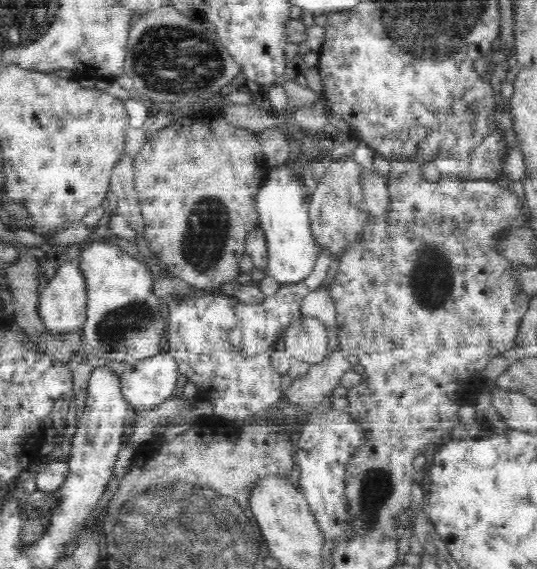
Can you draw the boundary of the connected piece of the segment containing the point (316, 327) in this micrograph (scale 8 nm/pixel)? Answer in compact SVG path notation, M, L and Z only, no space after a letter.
M299 317L284 332L284 349L293 359L316 364L329 353L329 329L315 317Z

